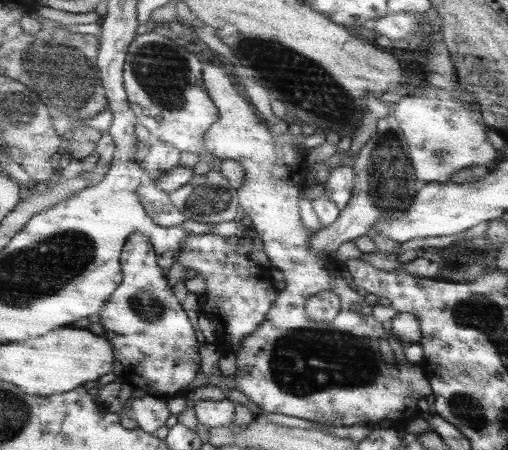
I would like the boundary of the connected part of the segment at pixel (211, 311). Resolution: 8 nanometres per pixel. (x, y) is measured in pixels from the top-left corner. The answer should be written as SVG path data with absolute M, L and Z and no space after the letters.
M189 233L177 258L178 263L200 272L205 280L206 289L198 302L201 312L218 328L220 340L216 340L216 344L224 356L237 356L242 342L266 320L266 315L279 295L279 290L272 281L270 267L250 258L250 253L255 250L252 239L253 237L242 237L239 247L234 247L228 244L228 237L212 233Z

